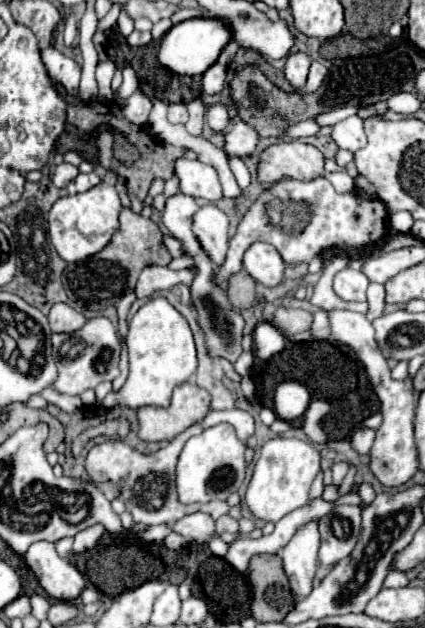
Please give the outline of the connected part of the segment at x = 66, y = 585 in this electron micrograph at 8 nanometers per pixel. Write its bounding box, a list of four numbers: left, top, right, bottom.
[24,542,86,612]

